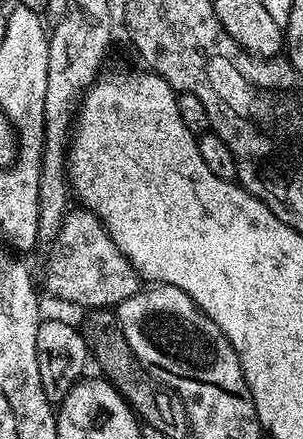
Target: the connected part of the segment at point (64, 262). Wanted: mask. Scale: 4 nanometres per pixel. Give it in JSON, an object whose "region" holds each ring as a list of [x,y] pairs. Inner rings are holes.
{"region":[[[81,206],[67,211],[46,256],[46,288],[58,300],[79,304],[85,310],[110,310],[124,298],[132,298],[144,281],[128,258],[112,242],[95,212]]]}

